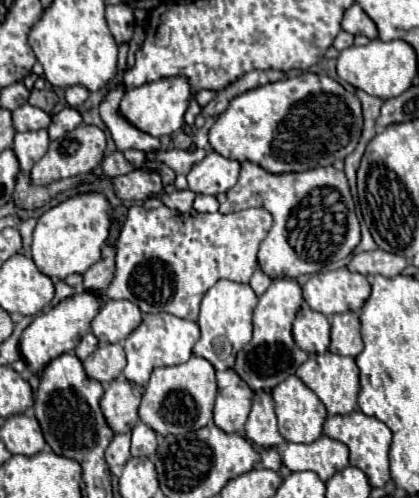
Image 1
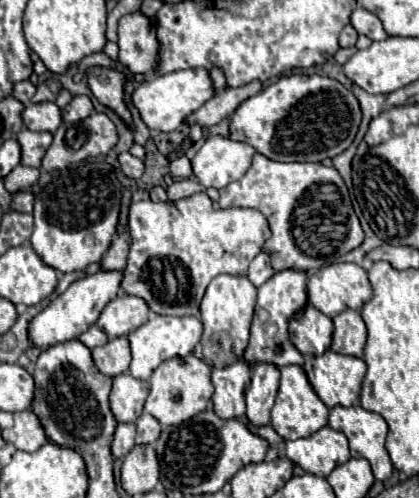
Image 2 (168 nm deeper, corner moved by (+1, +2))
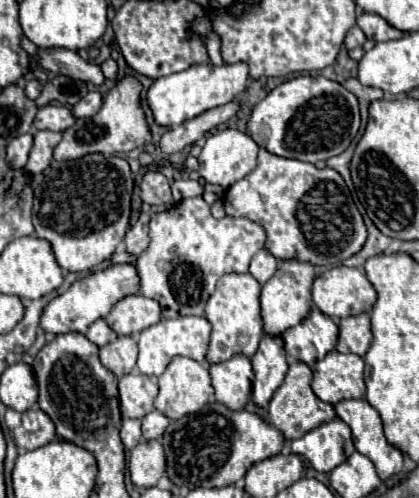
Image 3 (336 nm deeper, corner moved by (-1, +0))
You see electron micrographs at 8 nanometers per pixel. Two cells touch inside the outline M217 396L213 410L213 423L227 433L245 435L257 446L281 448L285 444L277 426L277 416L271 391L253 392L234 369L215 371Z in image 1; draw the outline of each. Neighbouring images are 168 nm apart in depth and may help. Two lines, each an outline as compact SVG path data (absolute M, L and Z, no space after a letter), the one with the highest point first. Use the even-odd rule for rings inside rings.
M234 369L215 371L217 396L213 423L227 433L245 435L245 425L255 392L238 377Z
M262 390L252 397L252 407L245 425L245 437L262 447L281 448L285 444L277 426L271 391Z

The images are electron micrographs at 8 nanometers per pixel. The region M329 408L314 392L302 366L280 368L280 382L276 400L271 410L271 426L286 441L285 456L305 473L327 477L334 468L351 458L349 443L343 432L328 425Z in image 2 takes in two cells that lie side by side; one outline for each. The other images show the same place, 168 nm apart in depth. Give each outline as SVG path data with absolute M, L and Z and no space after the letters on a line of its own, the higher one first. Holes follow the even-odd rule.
M302 366L280 368L280 382L276 400L271 410L271 426L285 441L308 438L324 426L328 426L329 408L314 392Z
M329 425L308 438L286 441L285 456L305 473L321 477L329 476L334 468L351 458L345 434Z

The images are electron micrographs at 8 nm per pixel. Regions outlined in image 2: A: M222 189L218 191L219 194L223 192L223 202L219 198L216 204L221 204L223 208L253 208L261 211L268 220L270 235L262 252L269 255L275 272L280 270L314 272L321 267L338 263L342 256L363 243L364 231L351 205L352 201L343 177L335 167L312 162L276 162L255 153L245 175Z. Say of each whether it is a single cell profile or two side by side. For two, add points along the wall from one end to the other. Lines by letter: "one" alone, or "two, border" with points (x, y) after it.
A: one

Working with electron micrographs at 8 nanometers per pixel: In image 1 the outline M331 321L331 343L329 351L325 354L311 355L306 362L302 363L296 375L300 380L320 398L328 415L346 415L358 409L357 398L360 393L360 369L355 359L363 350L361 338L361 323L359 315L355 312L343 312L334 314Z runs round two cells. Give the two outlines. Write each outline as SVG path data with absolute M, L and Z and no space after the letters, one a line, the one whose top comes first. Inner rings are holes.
M355 312L334 314L331 321L331 343L329 352L355 358L363 350L361 323Z
M329 351L325 354L311 355L296 370L296 375L320 398L330 416L346 415L358 409L357 398L361 389L359 374L360 369L355 358Z

